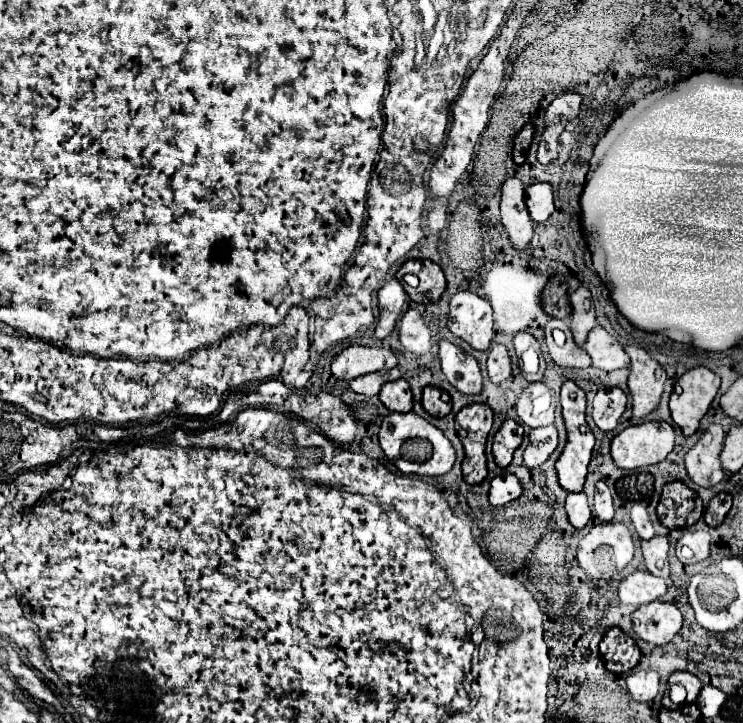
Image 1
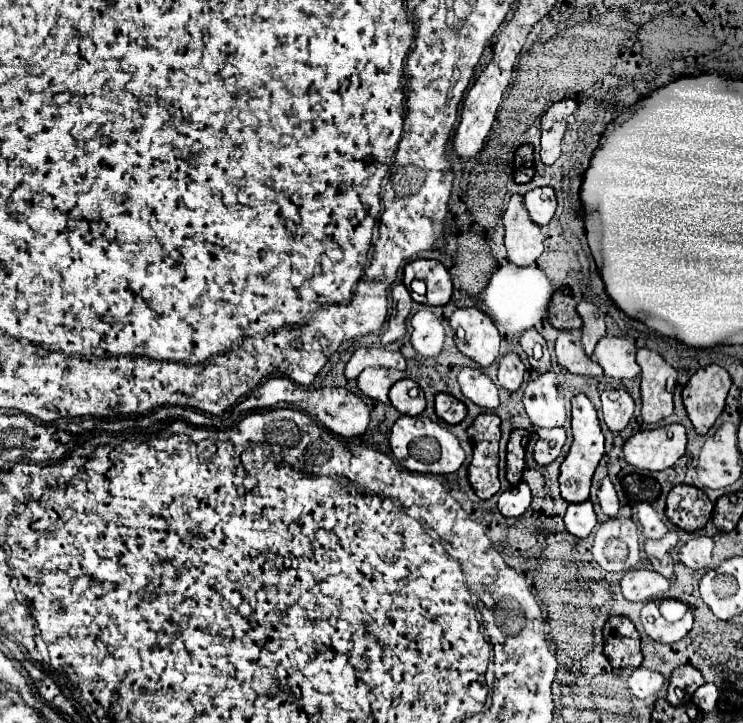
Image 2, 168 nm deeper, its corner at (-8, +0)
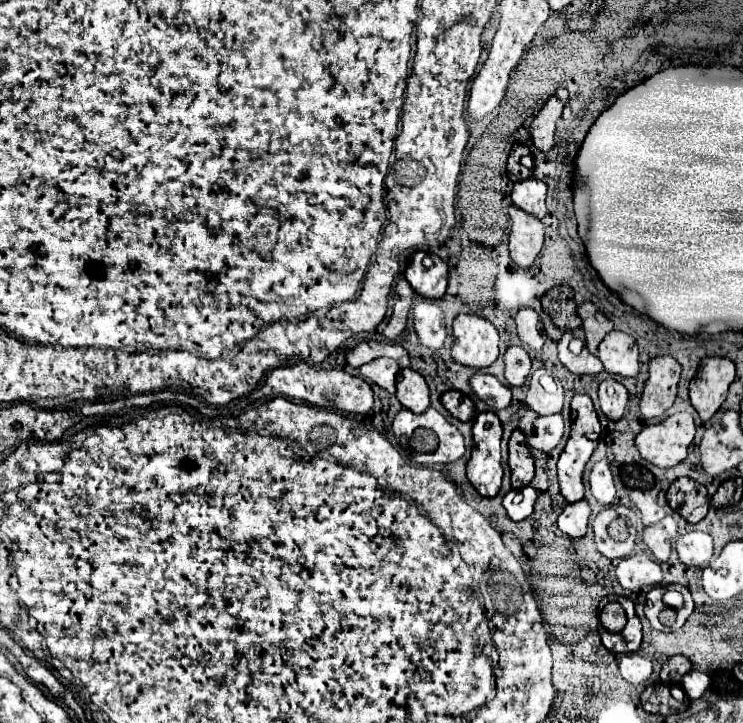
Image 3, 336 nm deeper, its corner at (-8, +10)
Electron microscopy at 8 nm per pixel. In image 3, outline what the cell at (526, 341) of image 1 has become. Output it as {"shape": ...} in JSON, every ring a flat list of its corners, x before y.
{"shape":[[531,308,519,310,515,316,515,326,521,342,525,342,533,350,541,350,541,346,545,344,545,334,543,334,541,318,535,310]]}

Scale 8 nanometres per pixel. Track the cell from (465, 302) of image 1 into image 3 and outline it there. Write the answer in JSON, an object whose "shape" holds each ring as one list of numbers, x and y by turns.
{"shape":[[459,314,453,322,451,356,461,366,487,368,499,356,499,332,485,318]]}

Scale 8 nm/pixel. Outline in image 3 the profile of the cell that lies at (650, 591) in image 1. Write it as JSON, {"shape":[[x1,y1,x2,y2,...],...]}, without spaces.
{"shape":[[645,552,623,558,615,568,617,580,623,588,637,590,643,586,659,586,663,580,661,566,653,562]]}

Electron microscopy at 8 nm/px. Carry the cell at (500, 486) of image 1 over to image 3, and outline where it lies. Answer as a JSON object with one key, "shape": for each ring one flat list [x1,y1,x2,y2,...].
{"shape":[[525,486,521,490,507,492,505,498,503,498,503,506,505,506,511,520,521,522,521,520,527,520,533,514,535,500,537,500,535,490,531,486]]}

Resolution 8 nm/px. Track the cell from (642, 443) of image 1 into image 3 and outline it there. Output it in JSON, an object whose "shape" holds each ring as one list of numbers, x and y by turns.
{"shape":[[677,412,659,424,643,428,641,434,637,434,635,444,647,462,659,468,671,468,685,460,695,432,697,426,693,416]]}

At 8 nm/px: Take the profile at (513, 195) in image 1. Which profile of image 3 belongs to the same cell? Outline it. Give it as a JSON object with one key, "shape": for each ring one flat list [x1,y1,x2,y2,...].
{"shape":[[517,206,509,208,511,216,511,234,509,234,509,252,513,262,519,268,531,268,544,243,544,226,541,220,531,218]]}

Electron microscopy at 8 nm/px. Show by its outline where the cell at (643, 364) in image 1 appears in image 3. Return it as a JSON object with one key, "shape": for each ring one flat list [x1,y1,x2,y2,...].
{"shape":[[659,356,649,362,649,380,641,396,641,414,645,418,663,416,677,398,681,364,671,356]]}

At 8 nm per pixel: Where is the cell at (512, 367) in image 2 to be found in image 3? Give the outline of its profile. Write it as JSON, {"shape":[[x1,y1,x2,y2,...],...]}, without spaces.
{"shape":[[509,346,505,352,505,378,511,386,523,386,531,370,529,352,523,346]]}

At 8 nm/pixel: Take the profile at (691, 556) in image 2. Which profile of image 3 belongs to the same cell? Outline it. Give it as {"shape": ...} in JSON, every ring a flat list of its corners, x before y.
{"shape":[[687,532,677,538,677,554,679,560,687,566,705,568,713,558,713,540,705,532]]}

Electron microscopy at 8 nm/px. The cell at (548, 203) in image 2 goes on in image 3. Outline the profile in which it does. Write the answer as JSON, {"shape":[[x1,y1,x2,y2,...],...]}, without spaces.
{"shape":[[535,178,521,180,511,190,511,202,535,218,545,216,545,196,547,196,547,186]]}

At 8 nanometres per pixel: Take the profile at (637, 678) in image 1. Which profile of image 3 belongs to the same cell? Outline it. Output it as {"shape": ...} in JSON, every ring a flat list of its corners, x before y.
{"shape":[[631,652,631,654,623,654,621,656,621,660,619,660,619,672,621,672,621,676,627,682,639,686,639,684,645,684,651,678,653,664,651,664,651,660]]}

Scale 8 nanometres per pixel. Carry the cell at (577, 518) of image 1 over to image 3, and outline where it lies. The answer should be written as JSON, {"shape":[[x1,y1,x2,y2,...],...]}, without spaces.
{"shape":[[585,500,567,504,559,516,559,530,565,532,569,538,583,538,587,532,587,520,589,520,591,508]]}

